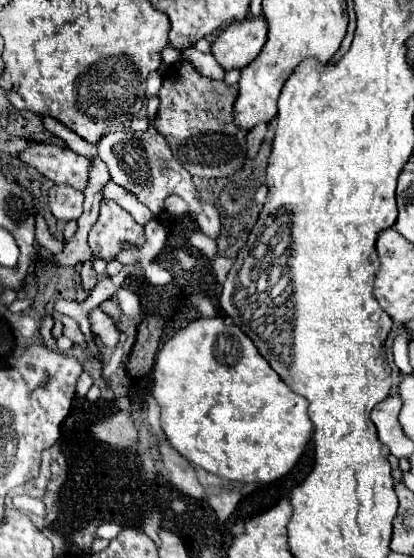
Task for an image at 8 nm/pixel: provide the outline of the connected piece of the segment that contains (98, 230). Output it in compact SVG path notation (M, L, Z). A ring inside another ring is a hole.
M102 200L98 222L88 234L88 244L94 256L106 262L120 252L120 242L144 244L144 228L132 220L132 216L118 204Z

